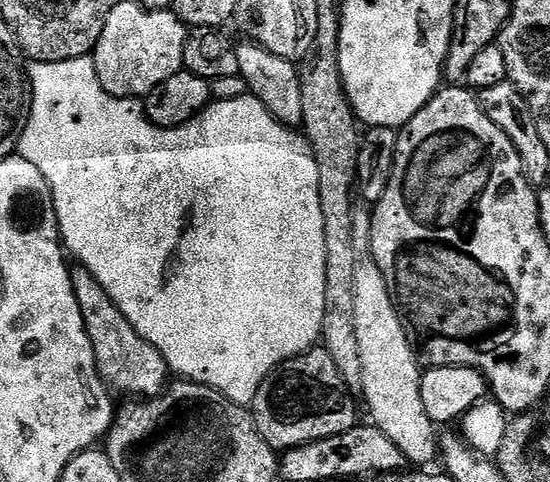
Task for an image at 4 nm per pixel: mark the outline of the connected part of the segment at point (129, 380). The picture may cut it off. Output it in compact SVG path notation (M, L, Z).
M72 267L71 281L73 282L73 294L77 294L77 306L81 306L85 334L89 334L89 342L93 346L93 358L97 362L97 370L103 377L103 383L112 393L124 392L127 398L150 398L160 395L169 383L169 369L161 350L157 350L157 346L145 342L145 338L141 338L141 334L137 334L137 330L133 330L133 326L129 326L125 314L121 314L121 310L117 310L113 298L109 298L109 294L105 294L105 286L101 286L101 282L97 282L97 278L93 278L93 274L89 274L87 268Z

